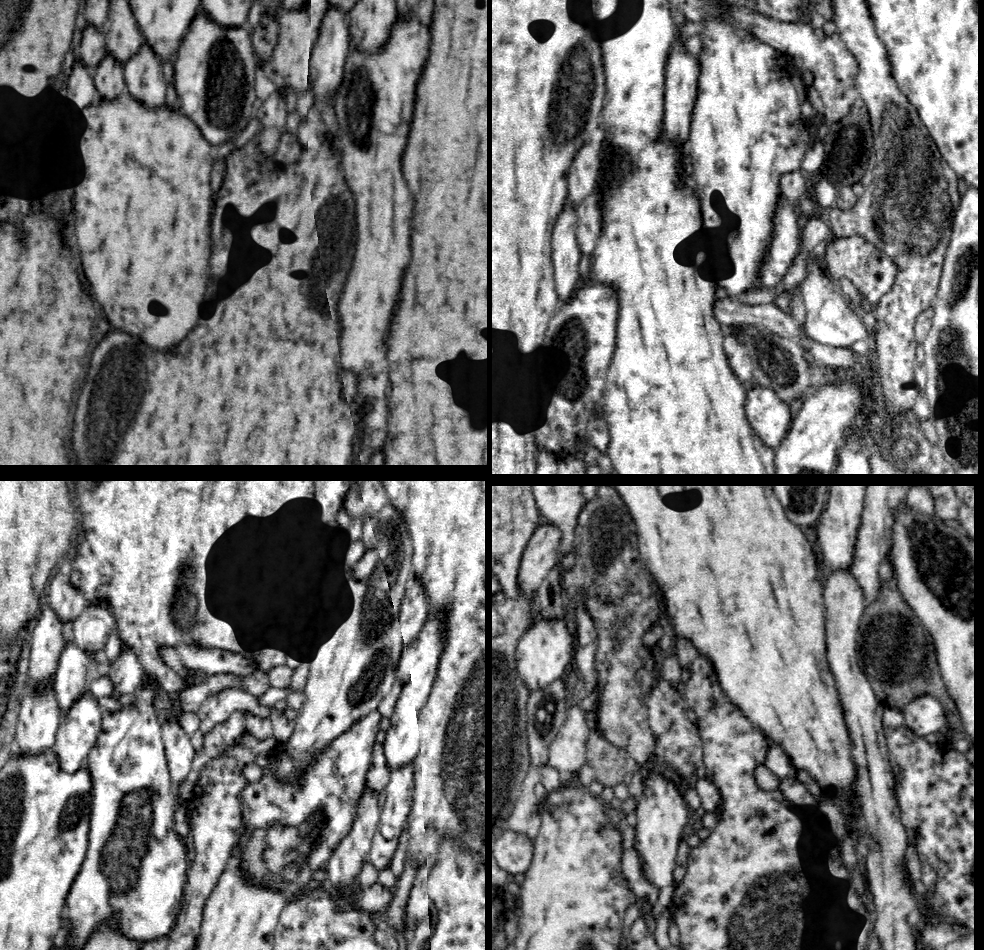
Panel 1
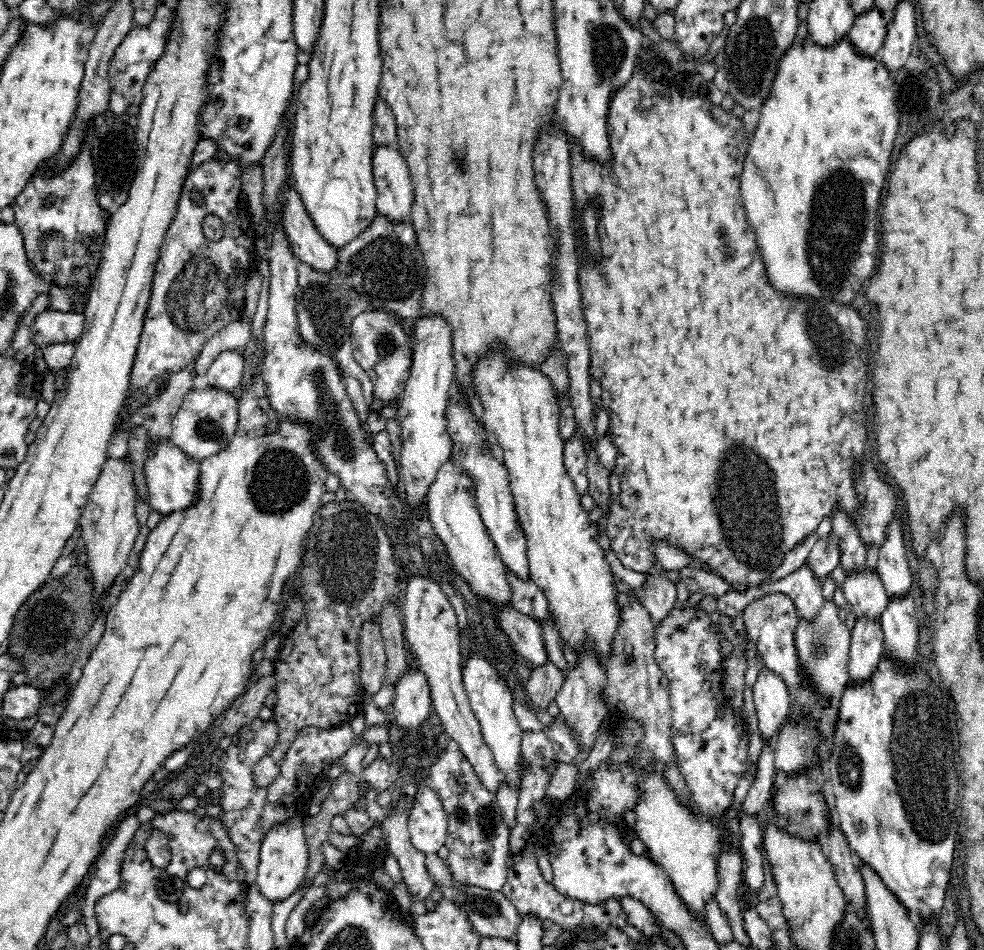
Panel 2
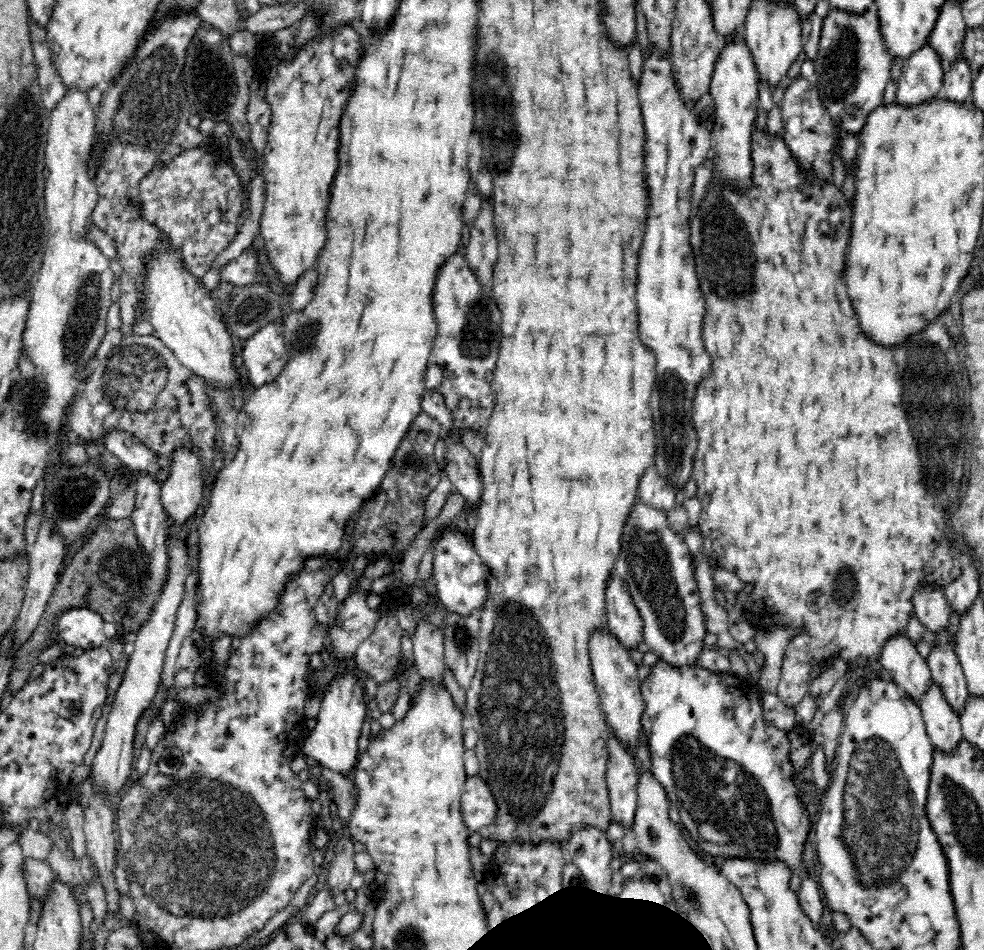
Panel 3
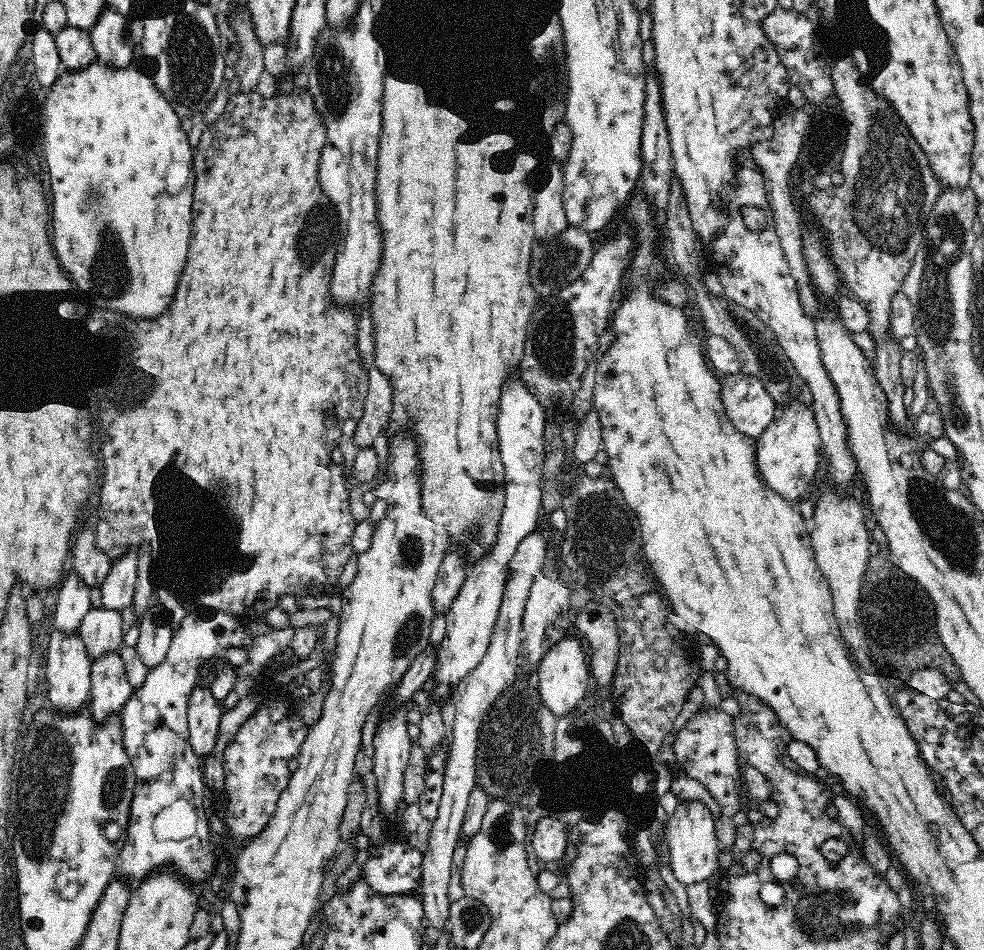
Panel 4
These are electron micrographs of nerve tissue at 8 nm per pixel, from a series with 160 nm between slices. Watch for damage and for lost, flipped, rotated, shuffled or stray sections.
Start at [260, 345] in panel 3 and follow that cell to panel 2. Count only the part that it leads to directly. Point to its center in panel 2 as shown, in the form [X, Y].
[207, 419]

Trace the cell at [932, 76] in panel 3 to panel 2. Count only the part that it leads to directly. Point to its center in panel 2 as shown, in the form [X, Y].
[829, 16]

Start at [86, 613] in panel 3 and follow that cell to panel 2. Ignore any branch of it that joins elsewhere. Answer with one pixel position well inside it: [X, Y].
[21, 702]

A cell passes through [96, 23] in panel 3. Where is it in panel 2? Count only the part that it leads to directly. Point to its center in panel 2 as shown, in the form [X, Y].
[15, 131]

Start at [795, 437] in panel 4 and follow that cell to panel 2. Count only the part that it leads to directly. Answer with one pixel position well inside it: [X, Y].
[172, 480]

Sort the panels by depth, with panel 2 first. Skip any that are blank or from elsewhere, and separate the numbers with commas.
2, 4, 1, 3

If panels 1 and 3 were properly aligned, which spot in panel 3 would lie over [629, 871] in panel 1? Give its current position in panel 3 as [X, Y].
[366, 814]

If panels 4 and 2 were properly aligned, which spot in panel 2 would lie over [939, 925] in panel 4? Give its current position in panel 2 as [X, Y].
[33, 922]

